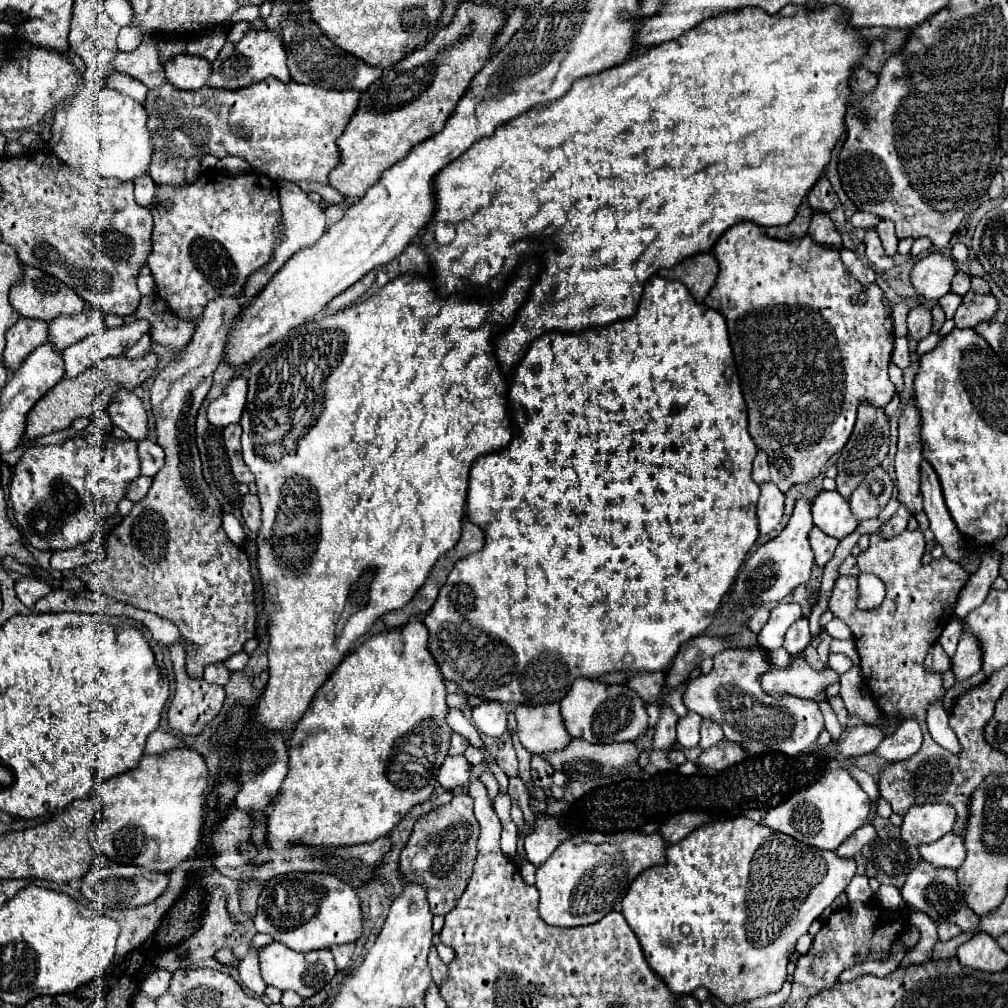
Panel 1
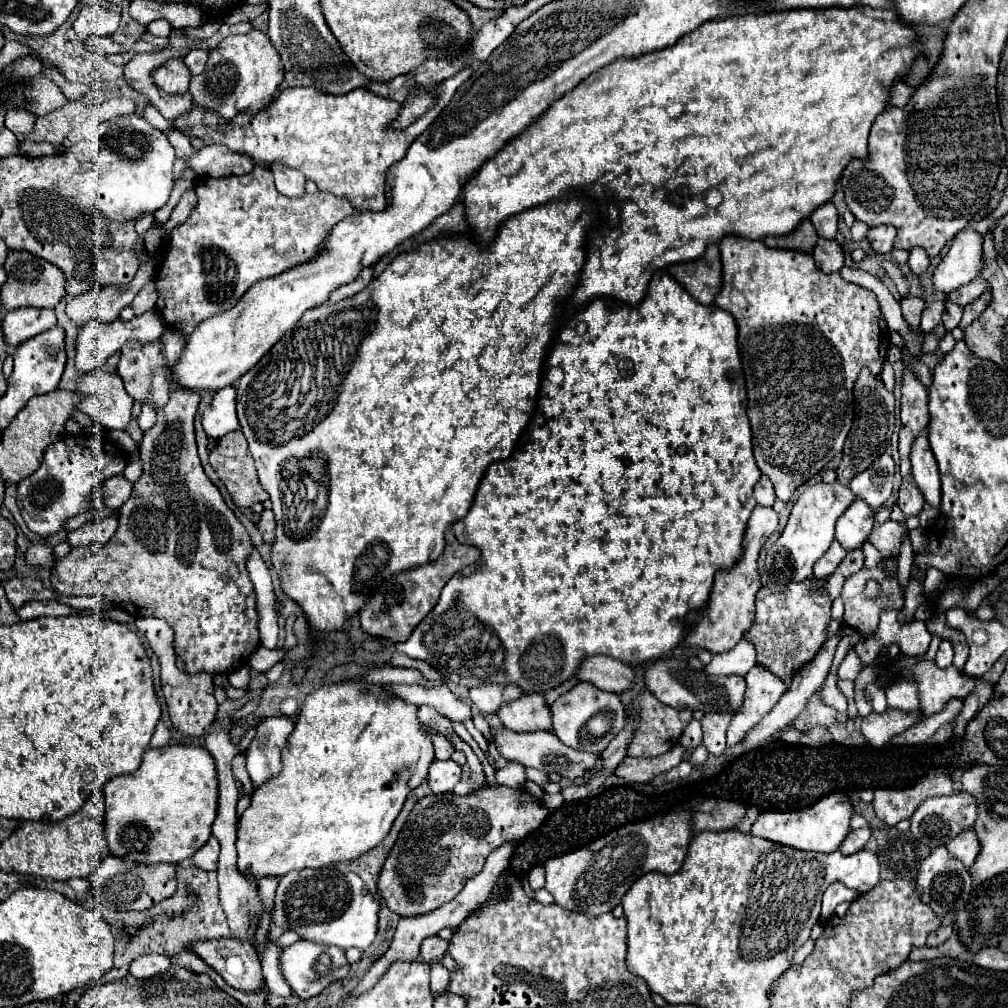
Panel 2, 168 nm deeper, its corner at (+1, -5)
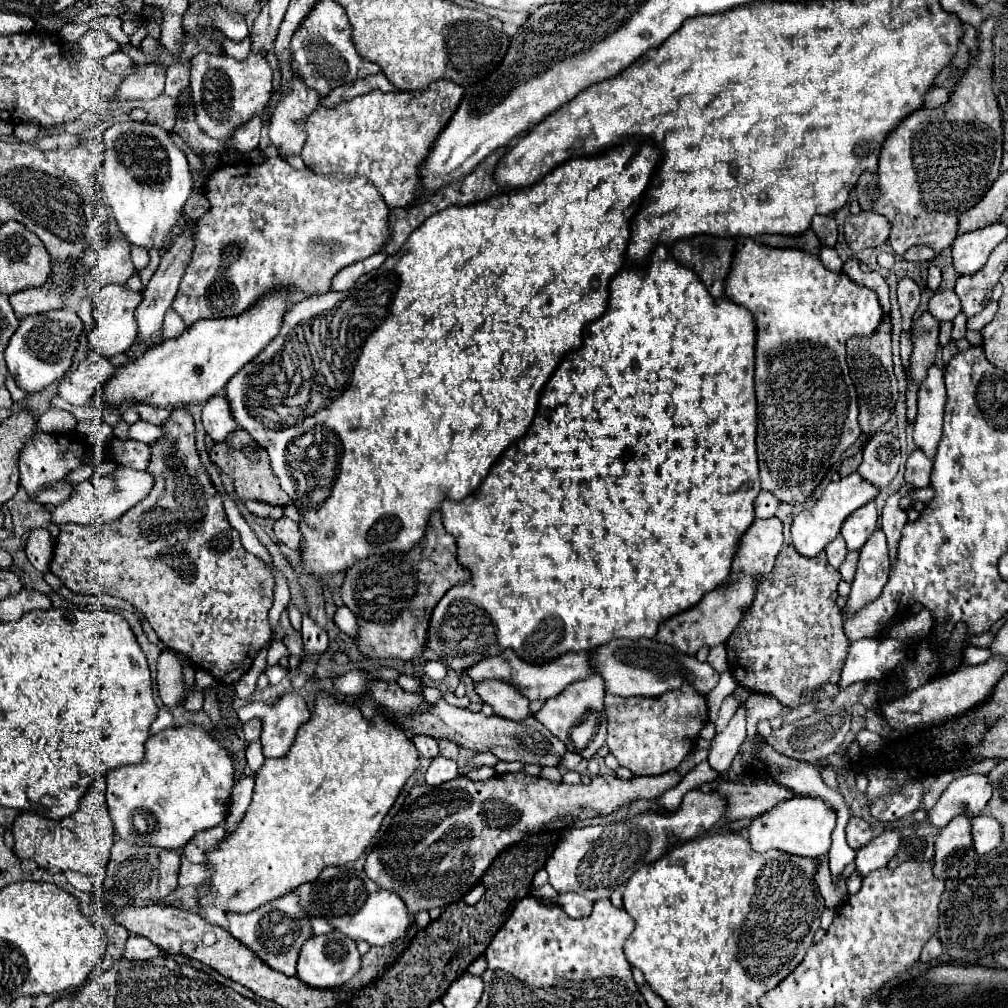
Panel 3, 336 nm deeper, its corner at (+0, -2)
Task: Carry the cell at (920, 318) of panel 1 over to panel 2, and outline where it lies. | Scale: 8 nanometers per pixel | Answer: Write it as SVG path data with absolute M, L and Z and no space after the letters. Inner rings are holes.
M933 301L921 315L921 331L929 333L941 323L941 315L945 313L945 301Z

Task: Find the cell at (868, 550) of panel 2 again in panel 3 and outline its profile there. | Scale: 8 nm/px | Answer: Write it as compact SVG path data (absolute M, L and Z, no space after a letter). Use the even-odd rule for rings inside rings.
M876 530L868 542L860 548L860 560L856 578L852 582L852 590L848 594L848 602L842 608L844 616L852 616L854 612L862 610L866 604L874 602L890 574L888 550L886 550L886 536L882 530Z

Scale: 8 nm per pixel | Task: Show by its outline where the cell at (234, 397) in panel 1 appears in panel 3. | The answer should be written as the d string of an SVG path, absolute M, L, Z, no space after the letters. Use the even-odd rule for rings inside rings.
M218 394L214 398L210 398L204 404L202 410L202 424L206 434L214 440L214 442L222 442L228 438L230 432L238 430L238 424L230 412L230 404L226 402L224 394Z

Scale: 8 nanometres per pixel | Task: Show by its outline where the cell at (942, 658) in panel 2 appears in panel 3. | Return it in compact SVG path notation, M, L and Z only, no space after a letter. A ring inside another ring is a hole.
M968 646L962 654L962 664L964 666L976 666L988 660L991 656L989 648L978 648L976 646Z

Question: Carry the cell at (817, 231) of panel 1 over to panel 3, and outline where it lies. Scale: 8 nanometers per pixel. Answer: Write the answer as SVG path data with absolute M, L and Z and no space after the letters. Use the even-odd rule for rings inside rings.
M822 246L822 250L820 250L820 260L822 260L822 264L824 264L828 270L832 270L832 272L840 272L840 270L842 270L842 260L840 260L840 256L838 256L838 252L836 252L834 248Z

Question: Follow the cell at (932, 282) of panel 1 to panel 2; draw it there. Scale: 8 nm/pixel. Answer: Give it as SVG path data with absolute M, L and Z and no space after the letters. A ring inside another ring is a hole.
M971 227L959 231L951 249L941 259L933 273L937 291L953 291L973 281L983 269L983 235Z

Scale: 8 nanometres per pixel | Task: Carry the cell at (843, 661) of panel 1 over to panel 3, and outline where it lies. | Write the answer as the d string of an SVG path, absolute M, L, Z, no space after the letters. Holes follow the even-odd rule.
M892 638L856 640L848 648L848 658L842 668L838 686L846 688L854 682L882 680L906 656L906 644Z

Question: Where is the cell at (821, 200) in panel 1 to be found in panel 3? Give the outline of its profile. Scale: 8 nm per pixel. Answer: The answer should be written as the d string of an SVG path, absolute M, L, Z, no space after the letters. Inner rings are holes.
M834 214L828 216L814 216L812 220L812 230L818 234L820 242L824 246L834 246L838 240L838 226L836 226L836 218Z

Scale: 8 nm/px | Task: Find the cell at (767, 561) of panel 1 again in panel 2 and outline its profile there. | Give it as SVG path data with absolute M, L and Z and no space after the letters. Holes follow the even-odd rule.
M839 481L831 485L815 483L809 489L805 489L799 501L791 509L785 531L781 533L777 543L767 551L767 559L765 559L767 577L769 579L791 579L791 581L805 581L807 577L811 577L813 565L829 549L833 541L835 521L855 499L857 497L853 495L853 491L841 485Z

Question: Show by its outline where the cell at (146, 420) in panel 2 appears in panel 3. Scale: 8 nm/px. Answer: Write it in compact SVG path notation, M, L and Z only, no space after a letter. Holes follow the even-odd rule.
M138 420L138 422L132 424L130 430L128 430L128 438L140 440L140 442L152 442L152 440L156 440L160 434L162 434L160 428L158 428L156 424L146 422L146 420Z

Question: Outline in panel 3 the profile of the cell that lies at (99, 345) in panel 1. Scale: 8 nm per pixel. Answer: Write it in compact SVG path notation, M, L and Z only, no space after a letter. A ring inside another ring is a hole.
M106 286L102 288L94 300L92 300L92 330L88 334L88 344L92 350L96 350L98 354L112 358L116 354L126 352L134 338L136 338L136 324L134 324L134 310L138 308L142 300L140 292L132 292L126 286Z

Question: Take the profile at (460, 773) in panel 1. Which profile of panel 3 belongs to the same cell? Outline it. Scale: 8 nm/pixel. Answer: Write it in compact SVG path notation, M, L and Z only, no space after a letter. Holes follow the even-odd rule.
M434 758L430 768L426 770L426 784L428 786L438 786L444 784L446 780L454 780L458 776L458 764L456 760L448 760L448 758Z

